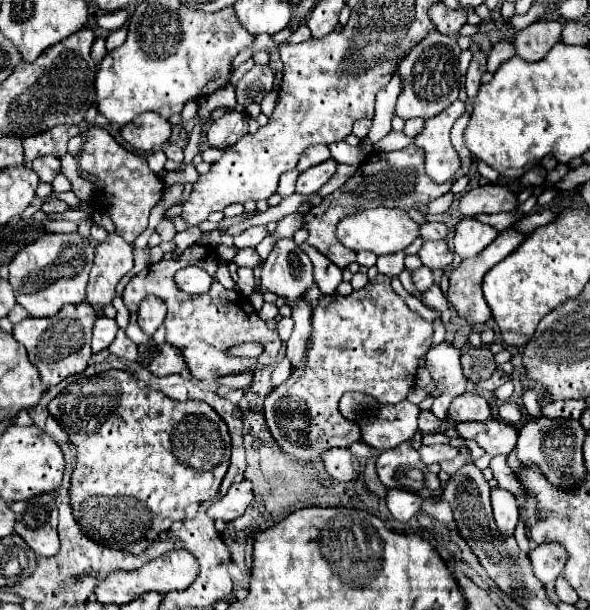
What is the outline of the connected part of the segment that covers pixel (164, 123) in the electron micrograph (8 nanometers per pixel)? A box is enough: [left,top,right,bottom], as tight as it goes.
[120,112,170,150]

